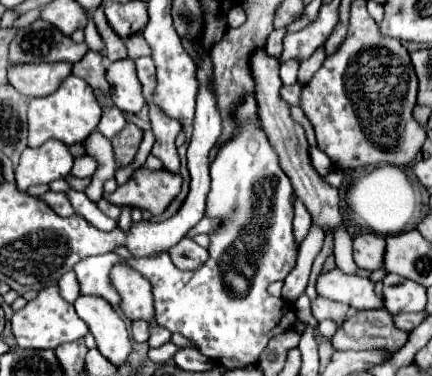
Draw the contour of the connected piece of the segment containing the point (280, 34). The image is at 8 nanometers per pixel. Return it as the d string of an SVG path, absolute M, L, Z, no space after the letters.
M276 28L276 30L272 30L272 34L266 40L266 50L268 50L268 54L274 54L274 58L280 58L284 36L286 36L286 28Z

